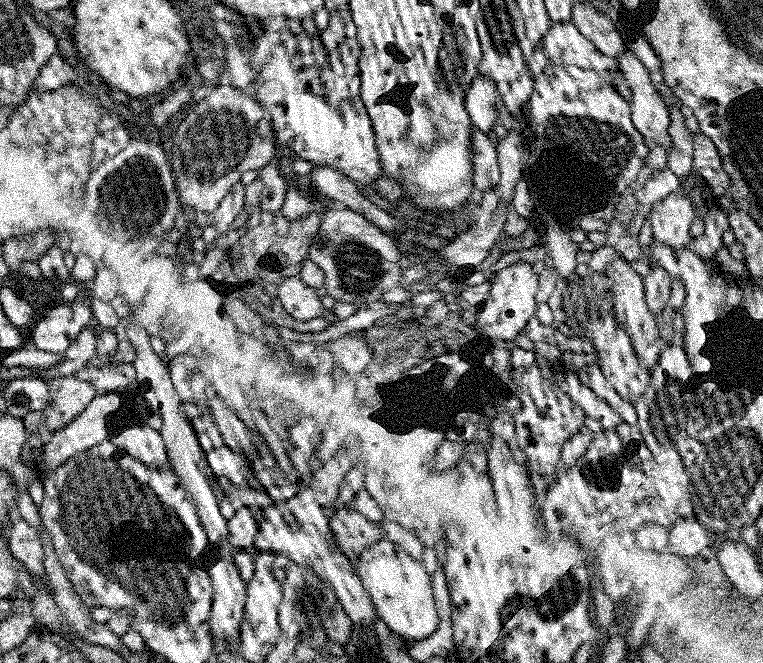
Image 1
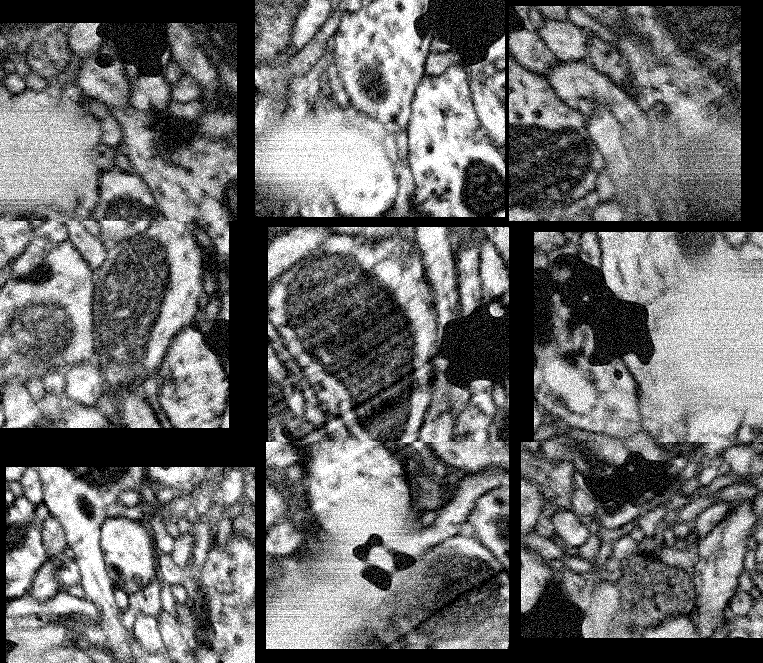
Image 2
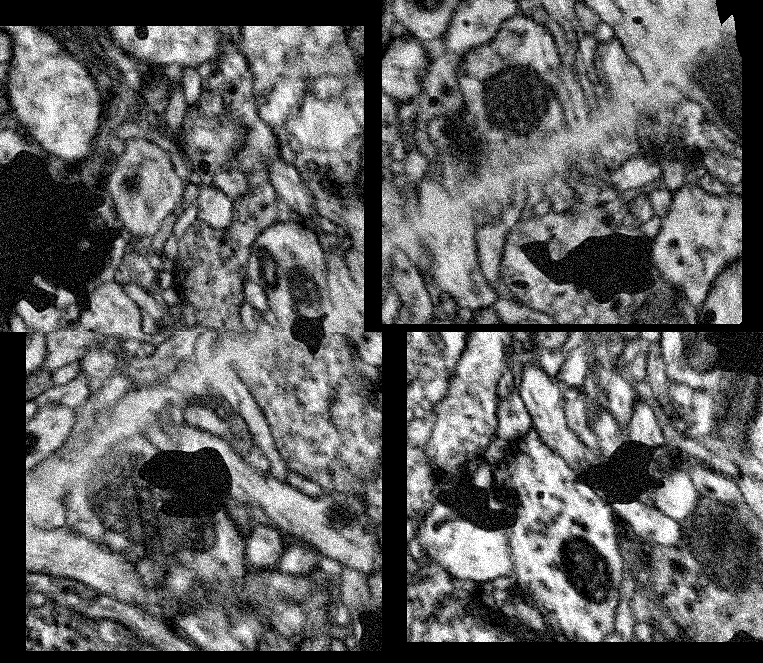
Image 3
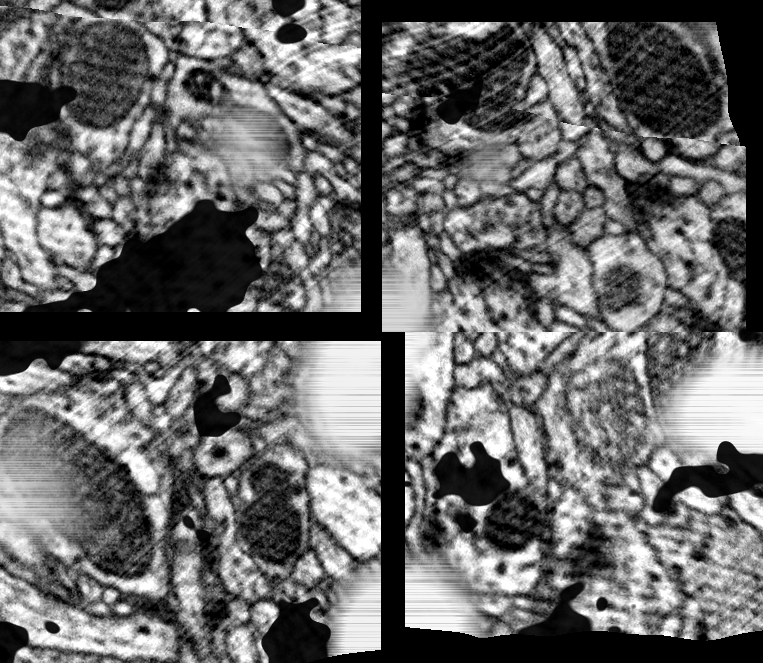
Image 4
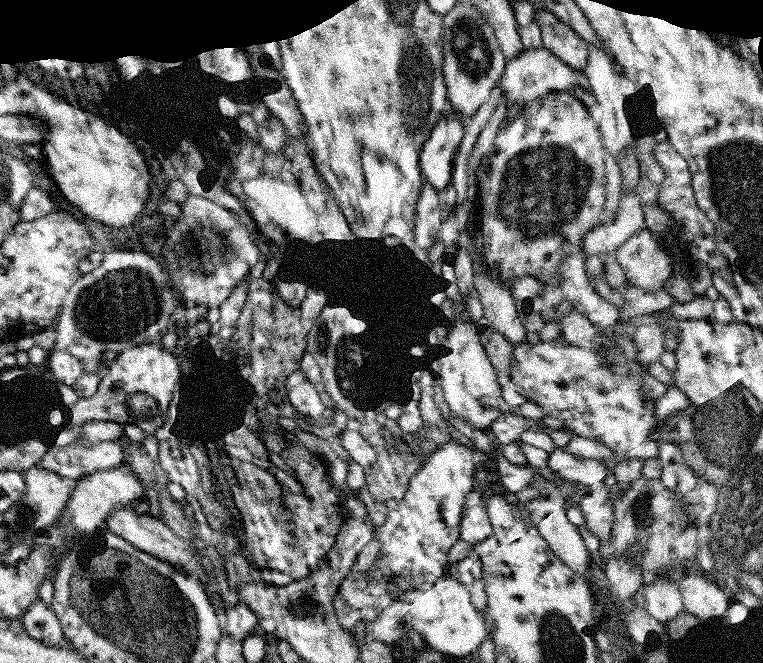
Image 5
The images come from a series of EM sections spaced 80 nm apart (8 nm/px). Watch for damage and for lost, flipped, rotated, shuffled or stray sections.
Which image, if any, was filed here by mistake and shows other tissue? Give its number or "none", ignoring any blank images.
none

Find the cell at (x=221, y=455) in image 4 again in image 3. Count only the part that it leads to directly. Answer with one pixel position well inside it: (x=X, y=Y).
(x=264, y=547)

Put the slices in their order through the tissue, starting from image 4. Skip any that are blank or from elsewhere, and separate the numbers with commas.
4, 2, 1, 5, 3

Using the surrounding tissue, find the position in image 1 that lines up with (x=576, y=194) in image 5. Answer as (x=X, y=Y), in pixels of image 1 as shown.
(x=617, y=154)

